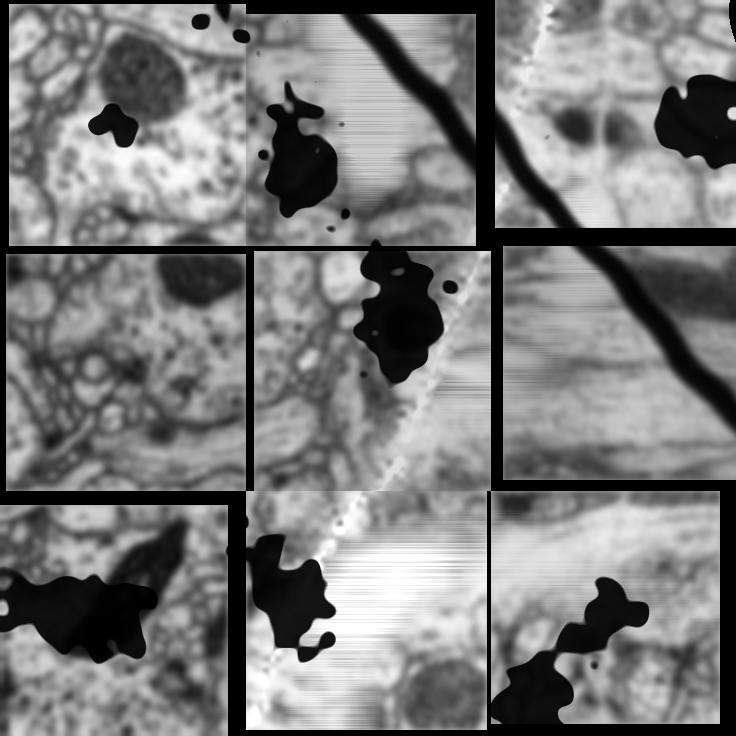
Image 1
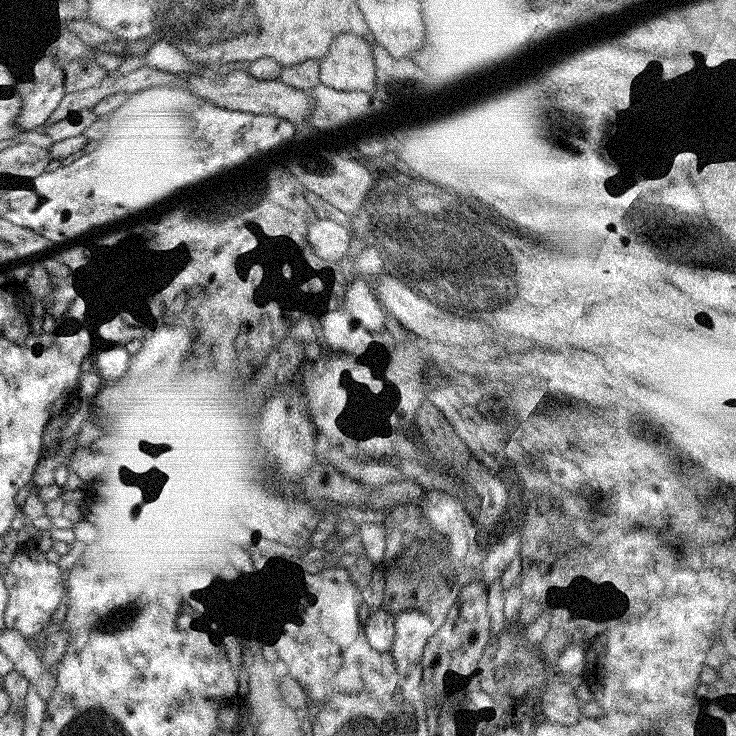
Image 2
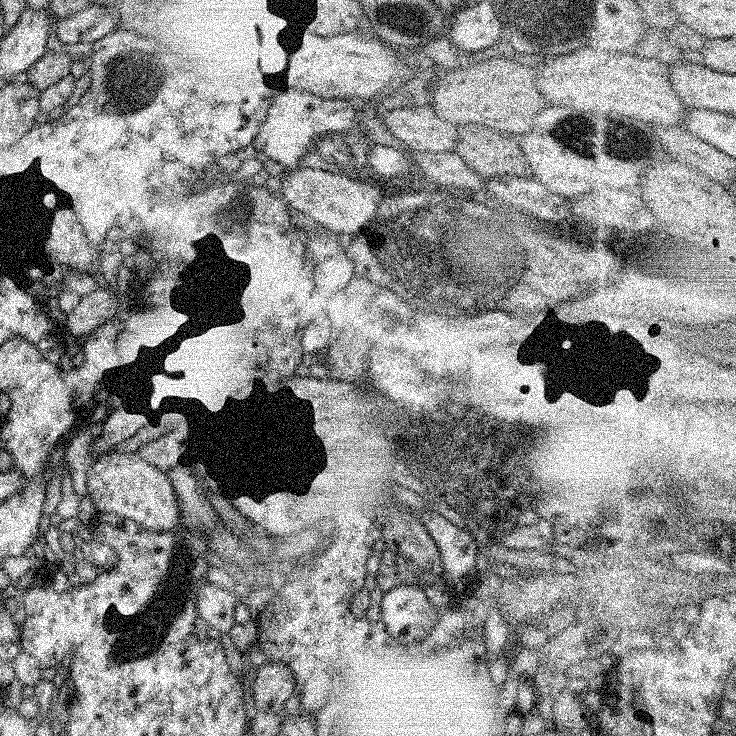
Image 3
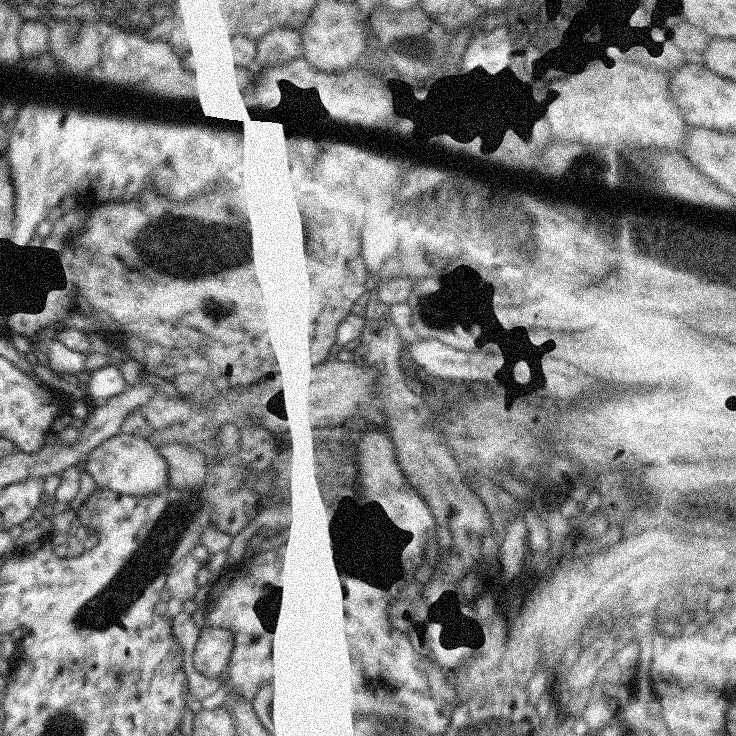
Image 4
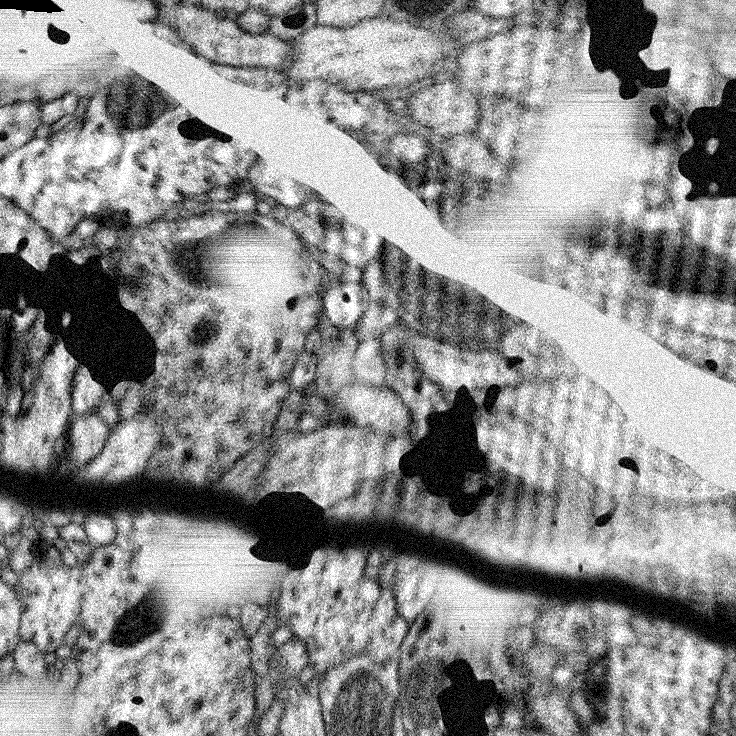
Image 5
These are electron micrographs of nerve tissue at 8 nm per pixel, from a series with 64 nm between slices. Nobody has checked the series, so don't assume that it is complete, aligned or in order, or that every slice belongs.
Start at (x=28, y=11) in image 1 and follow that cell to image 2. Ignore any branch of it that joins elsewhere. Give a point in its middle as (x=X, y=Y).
(x=41, y=88)

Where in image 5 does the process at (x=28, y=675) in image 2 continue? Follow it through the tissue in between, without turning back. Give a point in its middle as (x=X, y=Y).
(x=28, y=660)

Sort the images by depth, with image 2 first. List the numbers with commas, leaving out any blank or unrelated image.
2, 5, 3, 4, 1

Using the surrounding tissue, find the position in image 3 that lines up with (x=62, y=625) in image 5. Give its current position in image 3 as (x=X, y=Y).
(x=65, y=642)

